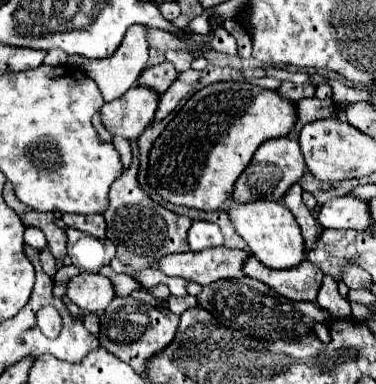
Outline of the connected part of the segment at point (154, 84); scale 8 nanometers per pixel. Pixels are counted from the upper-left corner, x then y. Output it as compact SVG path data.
M165 60L163 64L145 68L143 74L141 74L141 78L139 78L139 84L149 86L149 88L153 88L155 92L163 94L163 92L175 82L175 78L177 78L177 70L175 70L175 66L173 66L171 62Z

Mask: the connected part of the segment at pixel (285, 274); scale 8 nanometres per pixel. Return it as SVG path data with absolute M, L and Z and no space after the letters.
M249 254L249 258L243 262L243 274L267 284L281 296L299 302L313 302L323 280L323 272L311 262L303 262L299 268L293 270L275 272L273 268L263 268L263 264L259 264L253 254Z

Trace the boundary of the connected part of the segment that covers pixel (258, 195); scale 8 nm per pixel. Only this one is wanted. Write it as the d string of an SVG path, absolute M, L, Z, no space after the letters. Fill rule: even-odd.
M287 136L287 140L267 140L267 144L259 146L259 152L255 152L247 170L235 182L231 198L233 202L243 204L255 200L281 200L289 190L289 186L293 186L303 174L305 174L305 162L295 138Z

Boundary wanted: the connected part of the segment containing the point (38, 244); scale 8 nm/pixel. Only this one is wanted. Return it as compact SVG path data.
M27 228L25 230L25 244L31 246L31 248L37 248L41 250L43 246L47 246L47 240L45 240L45 234L37 228Z

